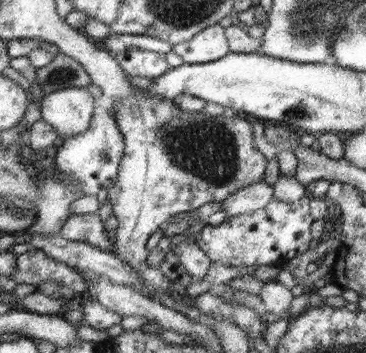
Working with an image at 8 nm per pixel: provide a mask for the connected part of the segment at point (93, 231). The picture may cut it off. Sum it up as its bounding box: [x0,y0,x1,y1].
[60,213,113,252]

